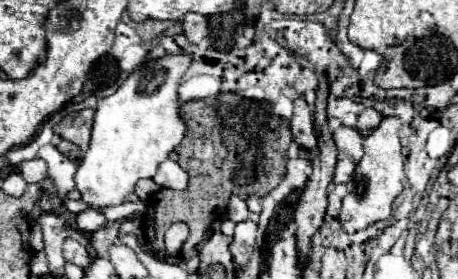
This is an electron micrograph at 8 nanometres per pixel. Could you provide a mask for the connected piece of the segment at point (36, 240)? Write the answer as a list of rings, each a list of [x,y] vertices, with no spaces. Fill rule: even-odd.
[[[34,224],[31,227],[29,235],[29,245],[34,251],[40,251],[44,248],[42,231],[38,224]]]

